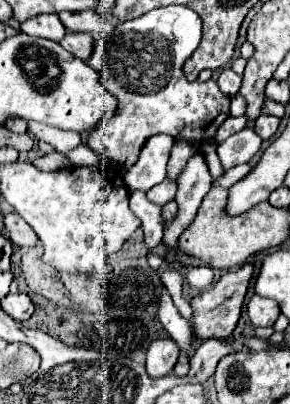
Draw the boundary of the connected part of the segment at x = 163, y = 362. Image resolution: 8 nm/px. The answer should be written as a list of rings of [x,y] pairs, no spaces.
[[[167,338],[167,340],[155,340],[149,350],[147,350],[147,374],[151,378],[161,378],[161,376],[167,376],[175,362],[179,358],[179,346]]]

